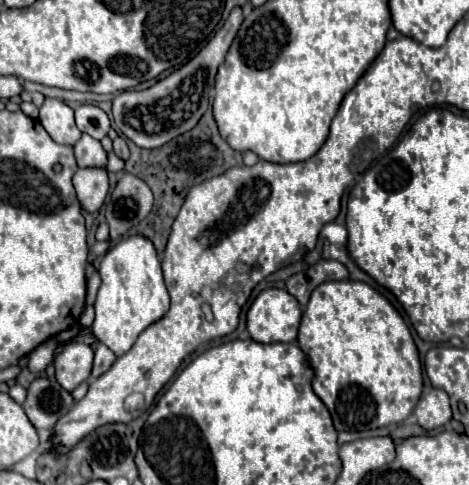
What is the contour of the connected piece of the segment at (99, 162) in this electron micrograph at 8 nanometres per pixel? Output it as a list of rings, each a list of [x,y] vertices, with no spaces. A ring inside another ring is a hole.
[[[82,134],[82,138],[74,144],[76,162],[80,168],[90,166],[106,166],[106,152],[98,140],[92,140],[92,136]]]

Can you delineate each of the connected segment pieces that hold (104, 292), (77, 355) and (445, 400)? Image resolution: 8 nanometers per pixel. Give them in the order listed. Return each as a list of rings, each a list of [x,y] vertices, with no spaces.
[[[130,236],[120,240],[106,252],[98,270],[102,276],[102,284],[96,298],[96,320],[92,332],[116,356],[122,356],[132,348],[138,334],[160,320],[170,306],[160,260],[150,240],[146,240],[144,236]]]
[[[68,344],[54,360],[56,380],[60,382],[60,386],[66,390],[74,390],[78,384],[86,382],[92,370],[92,358],[94,350],[88,344]]]
[[[430,390],[426,396],[420,398],[416,410],[416,420],[424,430],[434,430],[450,422],[452,410],[450,410],[450,398],[444,390]]]

